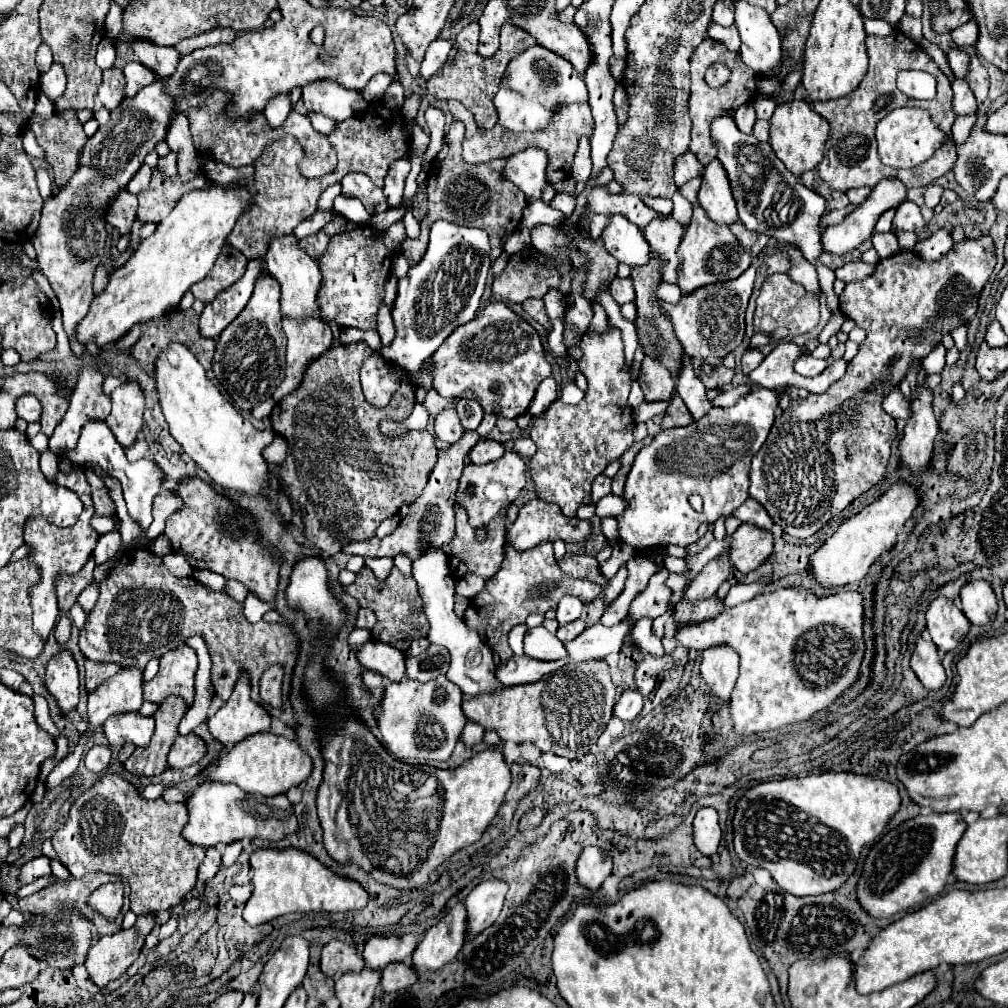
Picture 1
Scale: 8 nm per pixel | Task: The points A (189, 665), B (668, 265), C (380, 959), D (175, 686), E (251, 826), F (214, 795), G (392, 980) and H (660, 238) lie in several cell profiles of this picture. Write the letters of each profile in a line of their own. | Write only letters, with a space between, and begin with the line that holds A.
A D
B H
C
E F
G

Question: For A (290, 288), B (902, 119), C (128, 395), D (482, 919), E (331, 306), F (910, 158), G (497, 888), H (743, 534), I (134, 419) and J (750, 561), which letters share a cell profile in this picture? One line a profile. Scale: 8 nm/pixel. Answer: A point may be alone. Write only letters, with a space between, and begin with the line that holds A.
A
B F
C I
D G
E
H J

